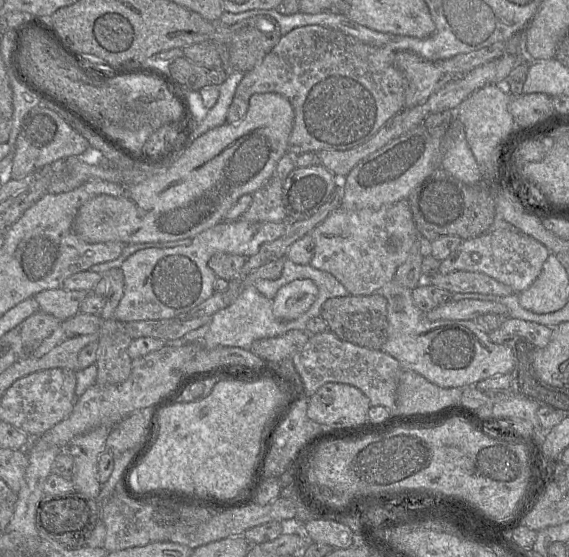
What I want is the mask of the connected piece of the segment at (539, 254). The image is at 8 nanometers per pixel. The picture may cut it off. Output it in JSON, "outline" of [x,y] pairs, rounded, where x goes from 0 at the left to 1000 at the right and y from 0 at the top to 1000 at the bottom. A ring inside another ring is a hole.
{"outline":[[[910,413],[851,417],[814,431],[798,452],[775,469],[772,490],[844,488],[896,513],[905,526],[914,526],[940,504],[967,456],[958,440]]]}

